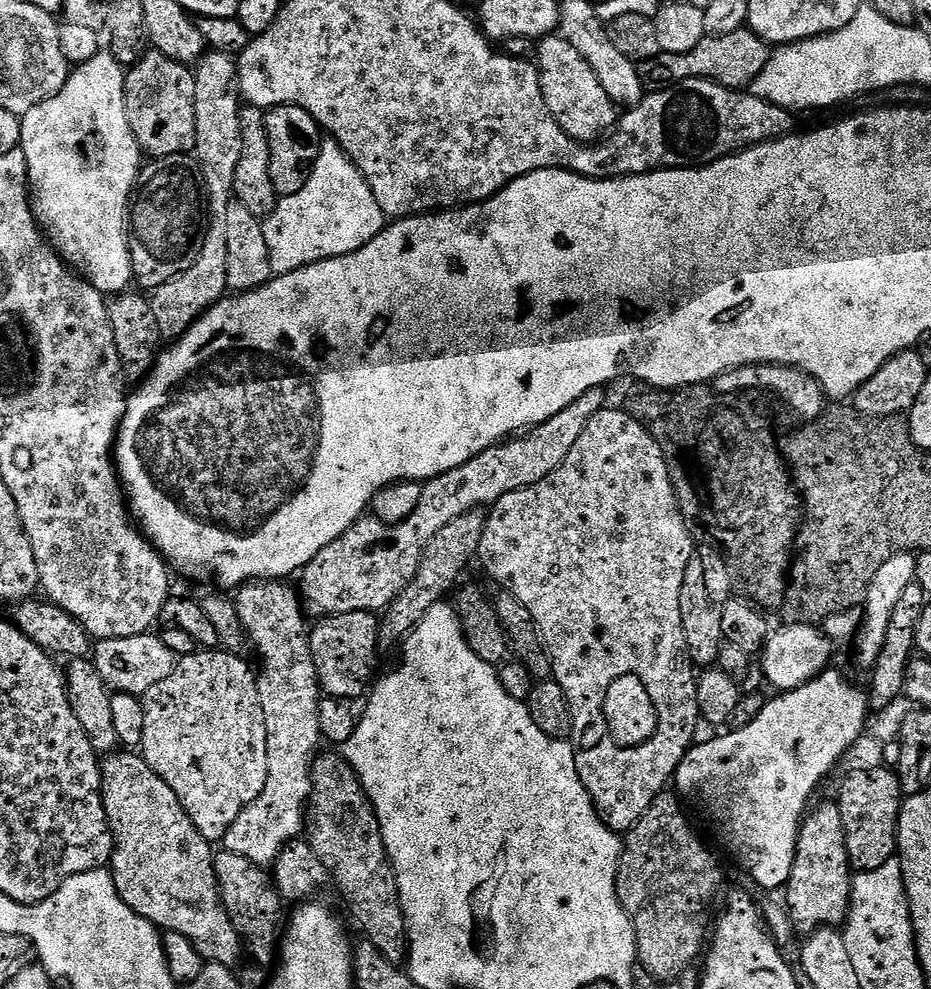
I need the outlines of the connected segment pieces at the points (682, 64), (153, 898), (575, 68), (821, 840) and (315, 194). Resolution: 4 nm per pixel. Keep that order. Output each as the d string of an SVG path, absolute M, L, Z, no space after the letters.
M742 27L734 33L721 36L705 36L694 50L686 54L670 54L661 52L653 60L643 61L642 75L649 85L672 86L686 80L713 80L727 88L737 90L747 89L768 62L770 45L761 36L756 36L747 27Z
M117 750L103 757L100 765L100 793L106 810L108 828L112 832L112 863L110 865L112 881L122 898L122 902L126 902L126 906L130 906L130 910L134 910L142 918L146 918L150 923L155 924L157 929L182 934L182 938L186 938L192 943L194 950L198 950L198 954L205 962L235 965L234 962L239 958L240 952L242 956L242 937L236 933L236 927L232 925L232 920L224 909L222 889L218 883L218 868L215 863L212 865L213 845L198 834L198 830L194 826L194 822L190 822L182 802L178 802L178 794L174 794L174 790L170 790L170 786L166 786L166 782L162 782L162 778L158 778L158 774L154 774L154 770L150 770L150 766L144 760L143 755L132 750Z
M560 34L544 37L539 41L538 48L542 92L549 110L564 127L566 134L581 142L596 142L607 137L617 127L618 106L610 98L610 94L606 94L590 62L586 62L586 58L582 58L582 54L578 54L578 50L574 50L574 46L570 46L570 42Z
M839 803L820 804L805 815L800 825L800 837L796 843L794 866L786 885L788 908L792 911L792 920L804 931L811 934L817 928L836 928L843 925L848 918L848 906L852 898L852 878L854 869L848 862L846 850L846 830L842 826L842 810Z
M335 142L321 143L306 186L298 194L283 197L263 221L273 277L364 248L386 227L384 211L375 203L372 187L351 156Z

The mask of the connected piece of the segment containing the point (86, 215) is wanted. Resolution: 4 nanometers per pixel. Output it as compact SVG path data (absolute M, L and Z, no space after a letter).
M101 50L85 64L75 65L71 69L67 82L58 94L34 106L34 110L22 117L20 143L28 162L30 196L34 201L38 223L61 261L105 294L127 293L130 288L128 283L131 285L134 280L130 201L141 179L142 149L130 126L124 93L125 75L125 69L111 51Z

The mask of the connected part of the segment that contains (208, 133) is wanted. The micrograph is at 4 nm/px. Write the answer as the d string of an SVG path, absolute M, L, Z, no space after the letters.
M209 51L203 57L202 63L195 69L196 74L196 146L195 155L204 159L204 172L202 168L202 180L210 189L210 208L215 219L211 221L208 229L208 237L202 246L202 254L198 254L198 262L190 266L181 276L177 276L171 284L163 284L151 293L150 301L158 327L161 330L163 339L168 342L175 342L188 331L196 320L199 320L209 308L224 299L229 291L226 268L230 262L230 245L226 242L226 228L228 226L228 209L233 199L233 185L236 183L236 167L242 158L242 130L240 128L240 109L242 97L240 95L240 69L237 61L225 52Z

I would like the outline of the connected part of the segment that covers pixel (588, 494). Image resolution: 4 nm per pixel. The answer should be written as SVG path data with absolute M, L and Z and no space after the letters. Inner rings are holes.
M605 406L598 414L594 414L594 418L590 418L586 430L582 430L578 442L574 442L574 450L570 450L570 454L566 454L566 462L562 466L558 466L558 470L554 470L554 474L542 478L542 482L538 482L534 486L506 494L497 504L491 505L487 518L486 530L478 553L479 563L484 563L485 570L494 579L501 580L500 584L511 589L527 610L530 610L534 622L540 628L544 644L551 657L552 675L556 683L561 684L570 676L574 676L576 668L582 670L582 674L588 672L588 676L590 676L590 672L594 672L592 680L600 680L600 684L602 682L612 684L616 678L624 676L624 672L630 672L630 670L640 672L644 676L644 682L648 682L650 694L654 698L652 702L656 702L658 712L660 712L660 726L652 728L652 736L644 744L636 742L630 746L630 752L636 752L634 754L636 764L630 772L628 792L626 792L628 796L610 798L612 802L608 806L596 808L598 815L601 816L603 812L608 812L608 816L612 816L612 828L614 825L620 824L620 834L627 833L629 831L628 820L633 820L635 824L640 821L636 812L640 812L640 804L644 804L644 796L648 796L648 792L652 792L652 776L656 776L656 772L664 772L664 776L675 777L676 767L682 762L682 758L688 749L693 747L694 741L697 739L697 737L695 738L696 723L699 725L702 720L698 710L698 690L696 689L698 676L694 671L692 657L688 654L686 634L682 630L682 602L680 601L682 598L682 578L686 578L686 566L692 557L694 543L692 544L692 536L688 533L689 521L686 519L685 513L680 510L680 503L672 485L671 467L664 452L660 449L658 441L649 434L645 425L632 417L631 412L627 410L619 412L612 406ZM636 772L652 772L652 776L648 776L648 780L644 780L644 776L636 776Z

